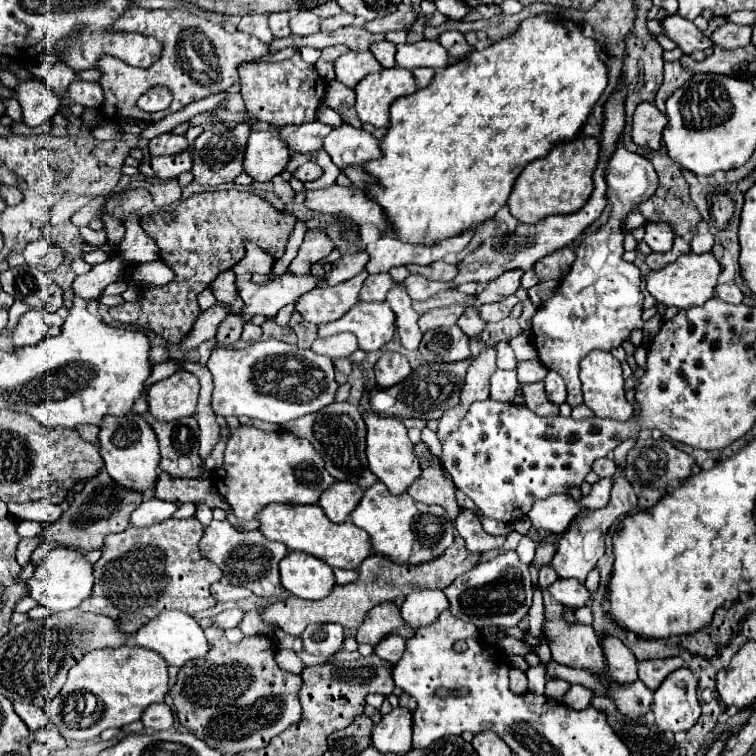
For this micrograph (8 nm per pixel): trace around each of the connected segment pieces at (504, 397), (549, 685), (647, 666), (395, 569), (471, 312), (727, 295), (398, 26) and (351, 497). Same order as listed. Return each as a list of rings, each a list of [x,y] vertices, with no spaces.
[[[496,370],[490,378],[490,398],[498,402],[512,402],[518,392],[518,378],[516,372]]]
[[[548,680],[546,682],[546,696],[560,702],[562,696],[568,692],[568,688],[570,688],[570,684],[564,680]]]
[[[678,656],[662,658],[662,660],[646,660],[646,662],[638,664],[638,678],[654,692],[668,674],[672,674],[674,670],[678,670],[682,666],[684,666],[684,662]]]
[[[456,536],[454,544],[450,548],[446,548],[446,552],[442,556],[438,556],[438,560],[430,560],[426,564],[420,566],[402,566],[402,564],[394,564],[388,556],[382,554],[372,554],[368,556],[360,568],[358,568],[358,580],[354,580],[352,584],[346,586],[334,586],[334,590],[322,598],[322,600],[304,600],[298,596],[284,596],[278,602],[270,604],[270,608],[264,612],[264,620],[270,622],[272,626],[300,636],[308,624],[326,624],[326,622],[336,622],[342,624],[344,628],[356,630],[362,626],[364,616],[378,604],[384,602],[394,602],[400,596],[408,596],[410,592],[418,590],[418,588],[446,588],[450,582],[454,582],[454,578],[458,578],[460,574],[476,568],[480,564],[480,554],[474,552],[466,552],[464,548],[466,544],[462,544],[462,538]]]
[[[468,308],[460,318],[458,318],[458,322],[456,322],[470,338],[472,336],[478,336],[482,330],[484,330],[484,326],[486,326],[486,322],[482,320],[482,316],[478,316],[478,308]]]
[[[734,282],[718,284],[716,294],[718,294],[720,300],[724,300],[724,302],[728,302],[728,304],[740,304],[740,302],[744,300],[744,294],[740,292],[740,288],[738,288]]]
[[[394,12],[390,16],[384,16],[384,18],[378,18],[378,20],[372,20],[372,22],[366,22],[362,28],[366,32],[390,32],[390,30],[404,30],[408,28],[416,18],[416,12]]]
[[[334,482],[326,492],[322,492],[318,504],[332,522],[342,524],[342,522],[348,520],[350,512],[358,506],[362,494],[364,492],[358,484]]]

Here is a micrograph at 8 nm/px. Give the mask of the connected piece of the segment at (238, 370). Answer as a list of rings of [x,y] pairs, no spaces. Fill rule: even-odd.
[[[274,338],[254,342],[246,348],[212,348],[206,366],[214,376],[212,410],[224,418],[248,416],[270,424],[286,424],[332,404],[334,392],[338,390],[334,364],[328,356]]]

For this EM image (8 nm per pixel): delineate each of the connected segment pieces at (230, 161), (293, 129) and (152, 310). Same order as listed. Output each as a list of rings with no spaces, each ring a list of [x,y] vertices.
[[[212,124],[204,130],[192,148],[192,174],[194,182],[208,188],[218,188],[222,184],[234,182],[242,172],[242,158],[246,156],[246,140],[250,138],[250,128],[246,124],[236,124],[234,128],[222,128],[222,124]]]
[[[314,120],[300,126],[284,126],[280,128],[282,140],[294,152],[314,152],[322,148],[322,136],[330,134],[330,126]]]
[[[216,190],[192,194],[188,200],[180,202],[176,210],[144,216],[140,224],[144,232],[158,244],[160,260],[164,260],[176,272],[176,278],[168,286],[142,290],[142,302],[124,302],[110,308],[110,316],[122,324],[136,324],[152,330],[168,342],[180,342],[190,334],[194,320],[198,320],[202,314],[196,300],[198,294],[206,290],[222,270],[232,270],[244,258],[244,244],[252,242],[278,260],[284,254],[288,234],[296,224],[296,216],[276,210],[270,202],[252,192]]]

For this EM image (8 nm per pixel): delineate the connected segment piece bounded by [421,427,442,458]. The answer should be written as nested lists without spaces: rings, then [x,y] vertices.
[[[425,427],[421,432],[421,439],[428,445],[433,454],[435,454],[438,458],[441,458],[442,448],[436,432]]]

